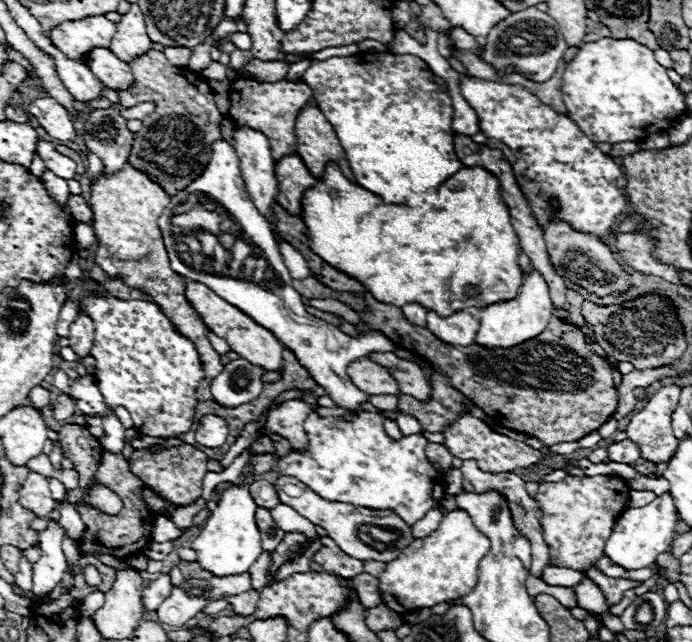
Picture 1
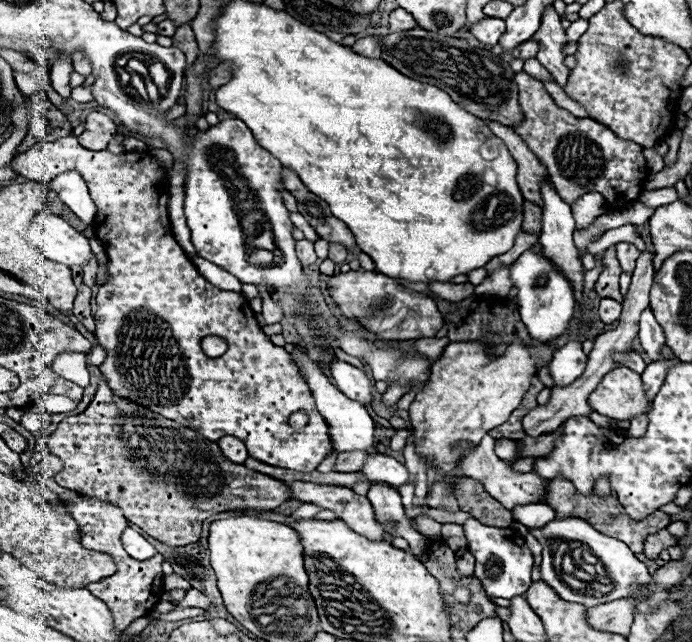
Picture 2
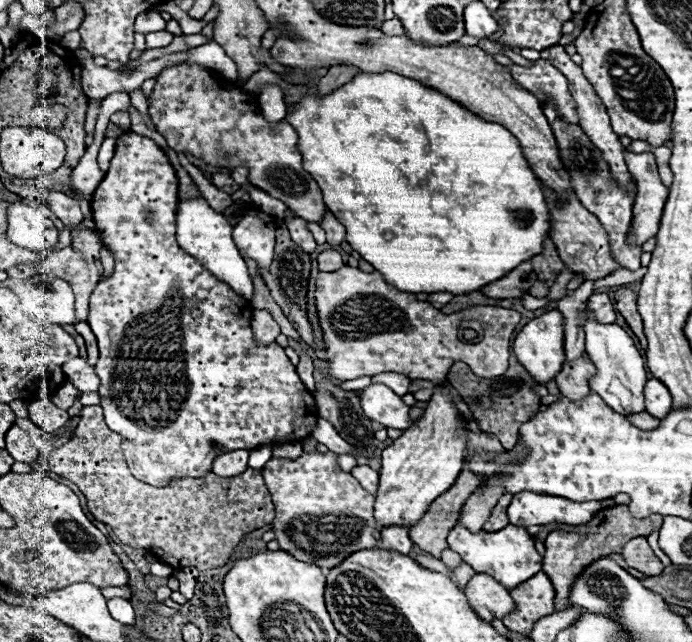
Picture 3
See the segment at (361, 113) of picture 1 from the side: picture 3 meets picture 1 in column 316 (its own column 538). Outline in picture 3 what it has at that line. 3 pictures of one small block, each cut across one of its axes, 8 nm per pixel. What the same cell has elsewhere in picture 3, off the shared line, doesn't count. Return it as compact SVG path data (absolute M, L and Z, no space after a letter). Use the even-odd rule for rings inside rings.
M538 60L532 66L510 64L506 68L510 70L510 76L516 82L516 86L534 94L540 100L540 104L554 102L556 110L560 112L558 116L564 122L578 124L578 112L574 98L568 92L568 82L548 60Z

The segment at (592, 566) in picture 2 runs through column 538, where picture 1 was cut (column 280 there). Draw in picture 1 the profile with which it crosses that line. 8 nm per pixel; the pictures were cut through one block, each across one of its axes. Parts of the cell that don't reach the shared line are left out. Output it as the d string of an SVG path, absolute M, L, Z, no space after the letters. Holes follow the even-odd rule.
M256 508L256 524L260 528L260 538L262 538L262 548L266 552L274 552L276 546L284 540L284 530L280 530L270 516L270 510L266 508Z

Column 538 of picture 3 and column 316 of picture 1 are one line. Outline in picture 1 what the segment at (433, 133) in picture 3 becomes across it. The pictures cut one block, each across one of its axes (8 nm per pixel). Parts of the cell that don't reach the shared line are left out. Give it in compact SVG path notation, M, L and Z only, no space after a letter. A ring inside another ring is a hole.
M330 162L326 164L324 178L304 194L302 220L310 234L312 250L330 266L356 280L362 280L376 300L398 308L416 300L418 304L424 304L424 308L440 312L440 316L452 316L452 312L458 312L460 308L486 308L492 302L512 300L522 286L522 270L518 264L522 248L518 246L518 236L510 222L508 206L498 190L498 178L488 170L474 166L462 168L456 172L456 176L450 176L439 186L436 191L438 202L434 202L434 205L427 203L425 197L425 207L386 204L380 196L350 184L340 168Z

